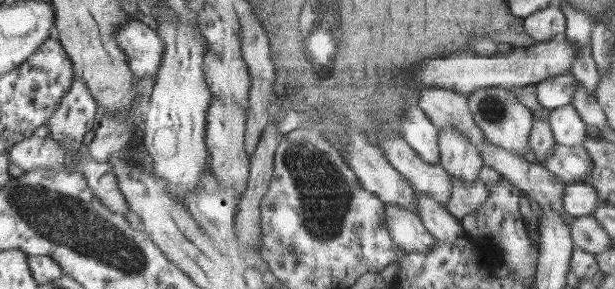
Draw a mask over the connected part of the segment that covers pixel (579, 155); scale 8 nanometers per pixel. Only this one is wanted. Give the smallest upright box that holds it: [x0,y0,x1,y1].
[546,144,596,184]

